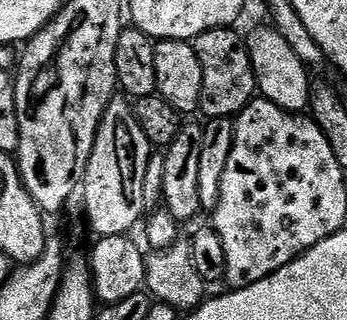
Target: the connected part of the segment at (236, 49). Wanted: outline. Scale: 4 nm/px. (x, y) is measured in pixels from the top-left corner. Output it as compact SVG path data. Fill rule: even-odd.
M223 28L209 30L199 38L193 39L192 45L200 60L202 73L201 113L206 113L207 119L234 118L241 114L245 106L255 101L258 94L256 76L252 68L250 51L247 43L237 34L237 29Z

